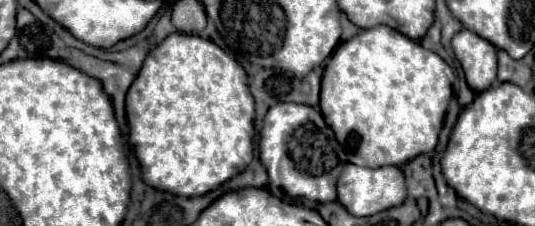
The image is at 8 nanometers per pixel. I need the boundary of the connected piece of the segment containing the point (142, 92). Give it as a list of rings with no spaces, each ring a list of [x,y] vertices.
[[[172,33],[168,35],[158,47],[154,47],[138,77],[134,79],[132,87],[128,89],[126,95],[126,117],[128,117],[128,125],[130,125],[130,145],[134,147],[134,153],[140,161],[142,167],[142,179],[144,183],[148,183],[150,187],[156,187],[160,191],[168,191],[180,197],[196,197],[196,195],[206,195],[212,189],[218,189],[222,183],[226,183],[228,179],[232,179],[234,175],[242,173],[250,161],[252,161],[252,135],[254,135],[254,97],[248,89],[248,75],[242,69],[242,65],[230,52],[220,49],[216,43],[202,39],[198,35],[184,35],[184,33]]]

